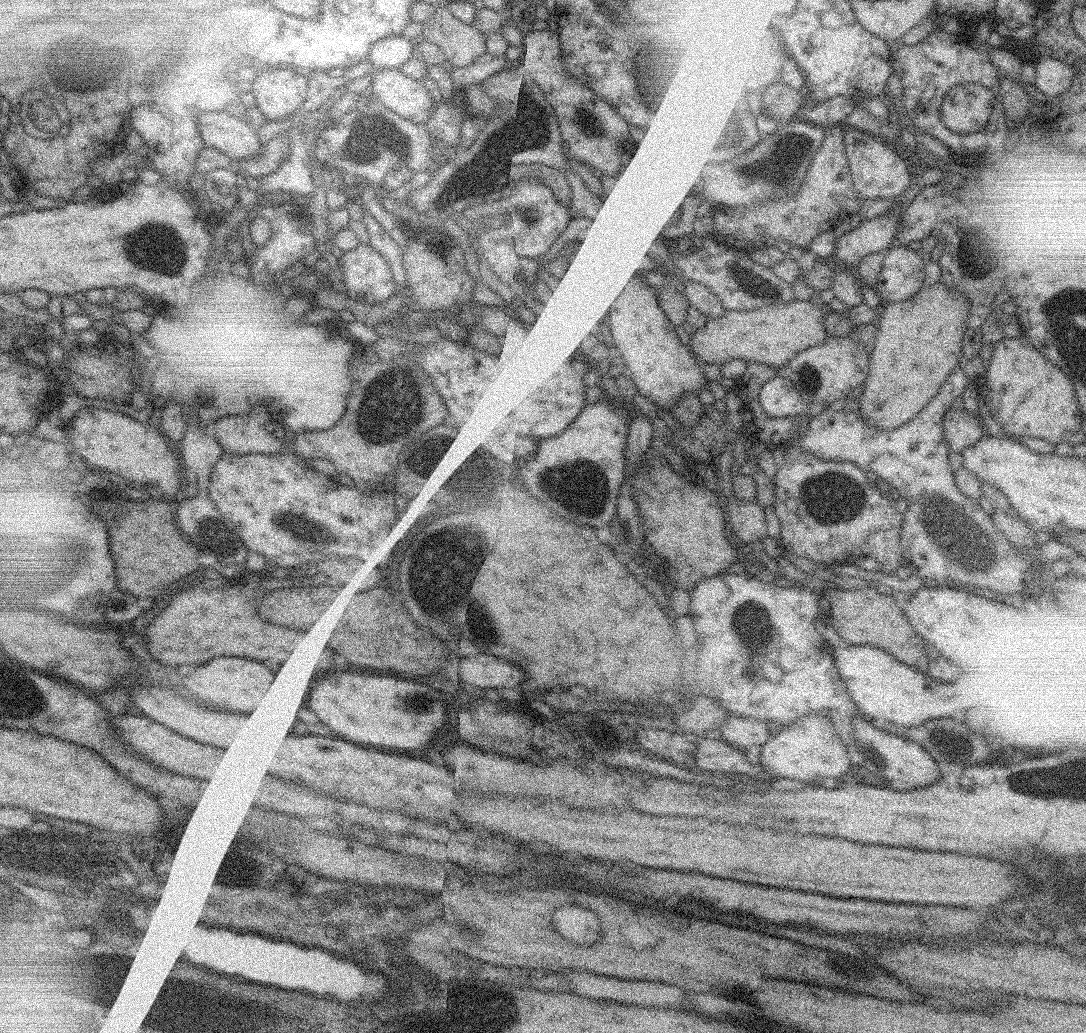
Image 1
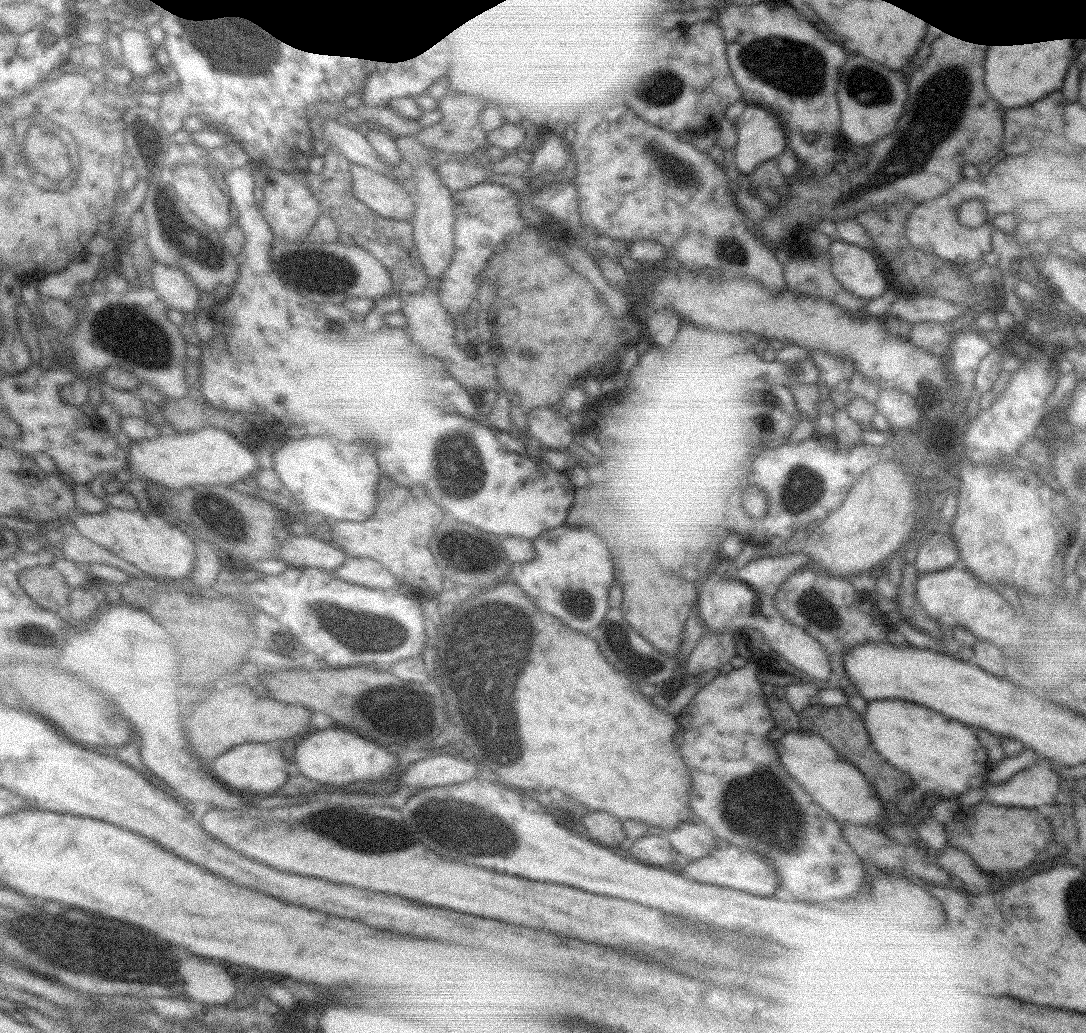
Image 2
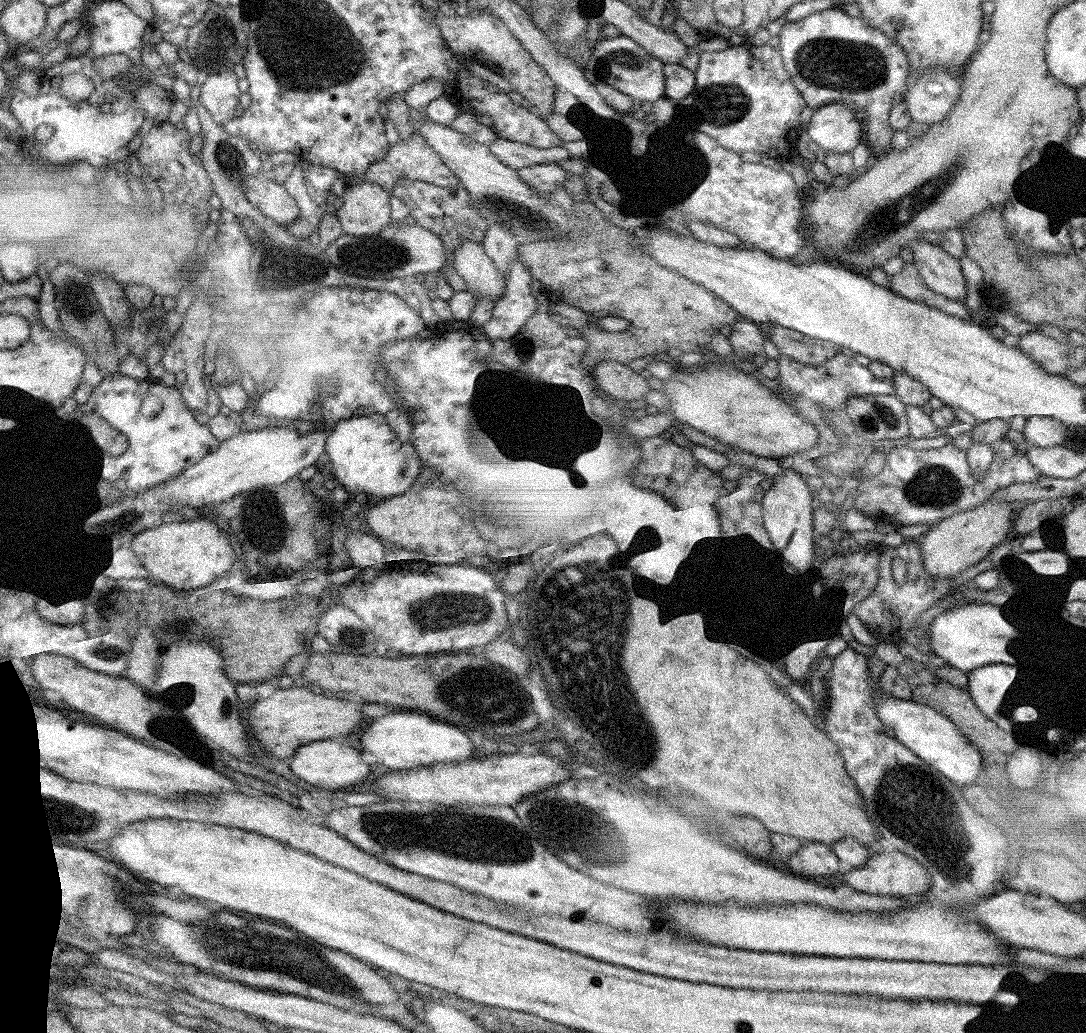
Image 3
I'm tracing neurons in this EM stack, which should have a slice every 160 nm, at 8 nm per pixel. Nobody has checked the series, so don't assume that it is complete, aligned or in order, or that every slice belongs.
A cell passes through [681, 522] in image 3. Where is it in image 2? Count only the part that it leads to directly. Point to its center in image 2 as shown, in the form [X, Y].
[571, 574]

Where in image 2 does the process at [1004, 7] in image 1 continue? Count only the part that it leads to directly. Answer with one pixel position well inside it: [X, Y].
[1047, 114]

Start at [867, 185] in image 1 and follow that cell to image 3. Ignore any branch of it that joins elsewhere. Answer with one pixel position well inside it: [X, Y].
[942, 273]

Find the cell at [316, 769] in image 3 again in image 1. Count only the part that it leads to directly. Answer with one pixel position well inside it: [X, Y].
[238, 686]

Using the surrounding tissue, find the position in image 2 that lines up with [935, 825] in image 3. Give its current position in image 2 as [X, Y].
[786, 839]

